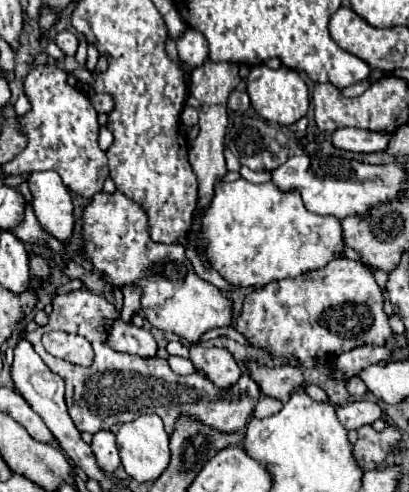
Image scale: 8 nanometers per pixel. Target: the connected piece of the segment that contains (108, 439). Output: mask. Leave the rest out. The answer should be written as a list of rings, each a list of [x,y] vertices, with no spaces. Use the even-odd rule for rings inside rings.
[[[100,430],[100,432],[94,434],[90,446],[92,446],[92,452],[96,456],[96,462],[98,462],[100,470],[106,472],[106,474],[114,474],[114,470],[120,466],[116,436],[112,432]]]

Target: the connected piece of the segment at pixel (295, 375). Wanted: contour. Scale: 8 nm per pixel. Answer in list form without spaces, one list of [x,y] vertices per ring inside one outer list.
[[[246,360],[246,366],[248,366],[248,372],[254,378],[254,382],[258,382],[262,394],[278,398],[282,402],[288,400],[290,392],[296,386],[304,384],[300,368],[290,366],[290,364],[284,364],[284,366],[264,366],[264,364],[258,364],[254,360]]]

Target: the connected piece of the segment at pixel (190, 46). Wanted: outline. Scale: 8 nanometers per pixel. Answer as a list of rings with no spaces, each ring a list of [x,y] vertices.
[[[186,28],[186,32],[176,38],[176,48],[178,48],[178,56],[180,56],[182,64],[188,68],[196,68],[196,66],[204,64],[204,60],[208,58],[206,38],[202,38],[202,34],[198,34],[198,30]]]

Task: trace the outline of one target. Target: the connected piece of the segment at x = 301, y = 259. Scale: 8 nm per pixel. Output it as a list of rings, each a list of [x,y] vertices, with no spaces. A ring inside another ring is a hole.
[[[240,178],[230,184],[218,184],[210,206],[206,206],[206,210],[196,210],[196,214],[200,218],[200,228],[188,232],[188,242],[192,242],[196,250],[202,250],[208,266],[220,272],[220,276],[236,288],[260,288],[272,280],[300,276],[326,266],[332,258],[342,256],[344,250],[338,218],[308,212],[298,192],[280,192],[272,182],[250,184]]]

